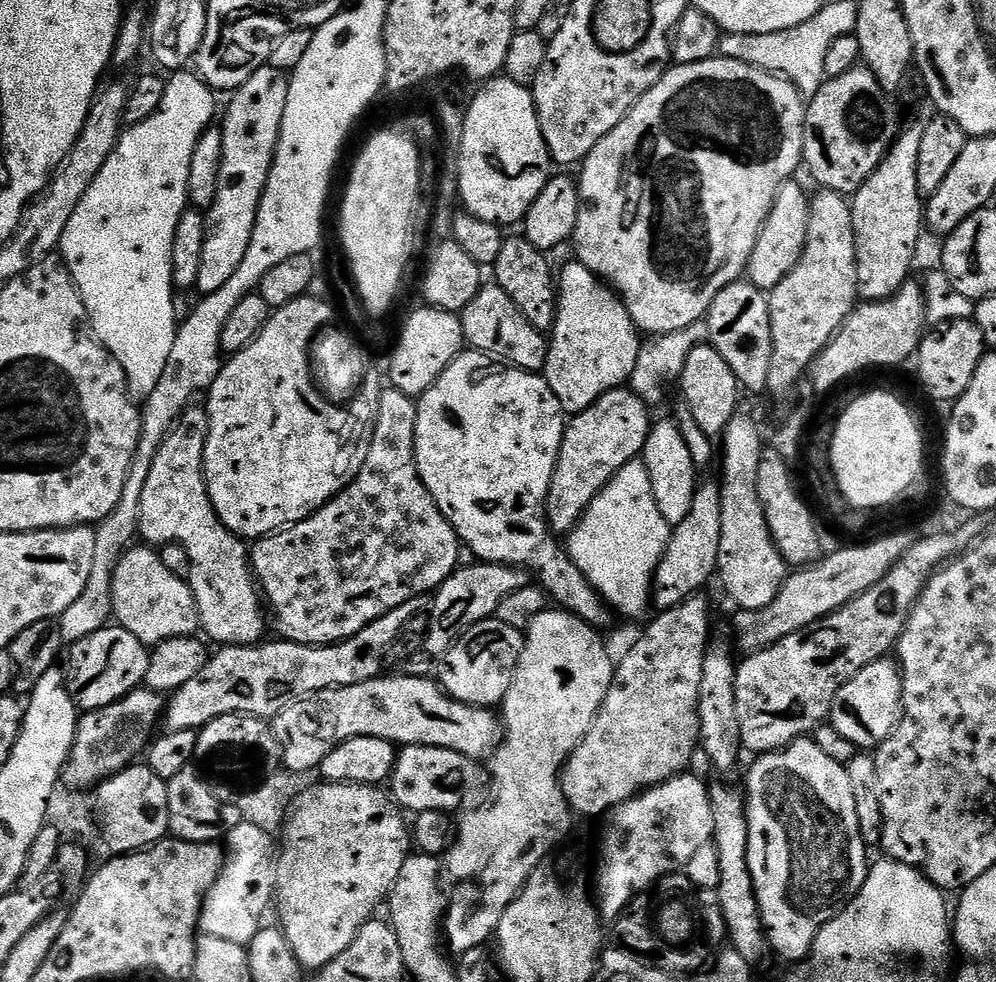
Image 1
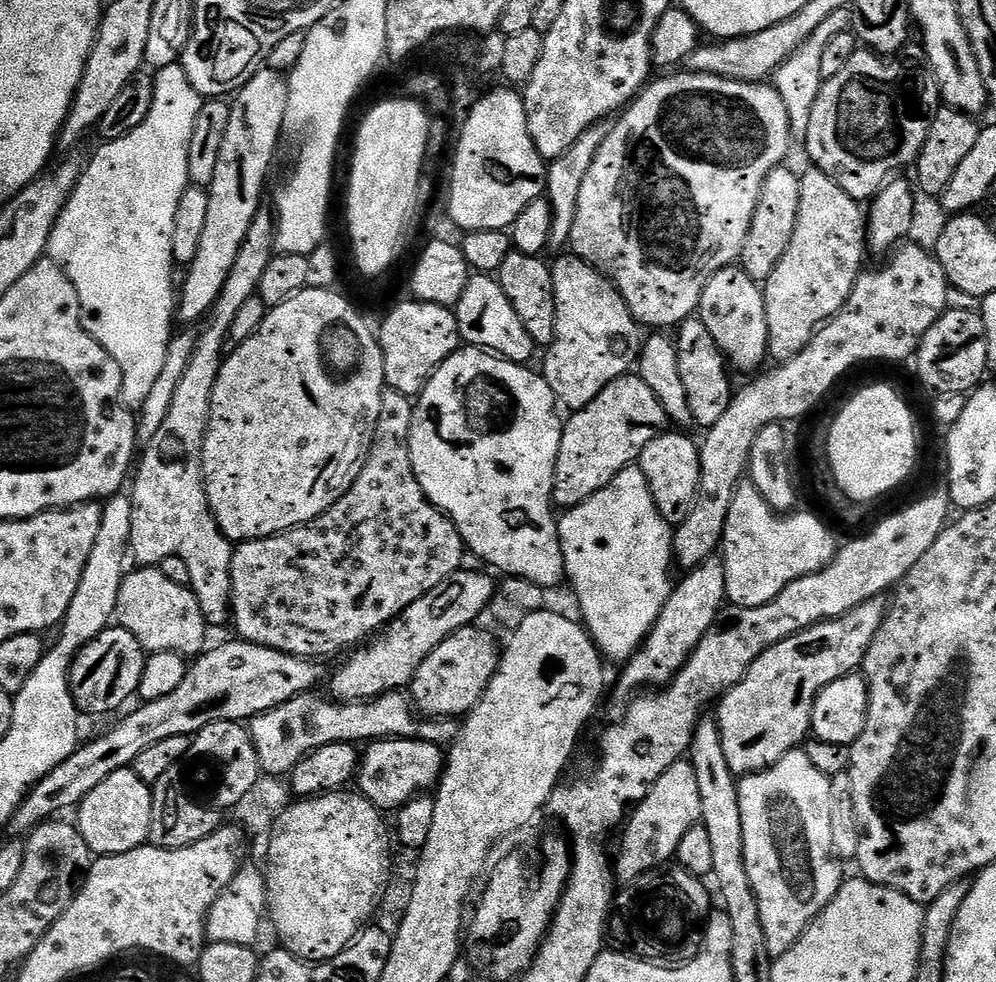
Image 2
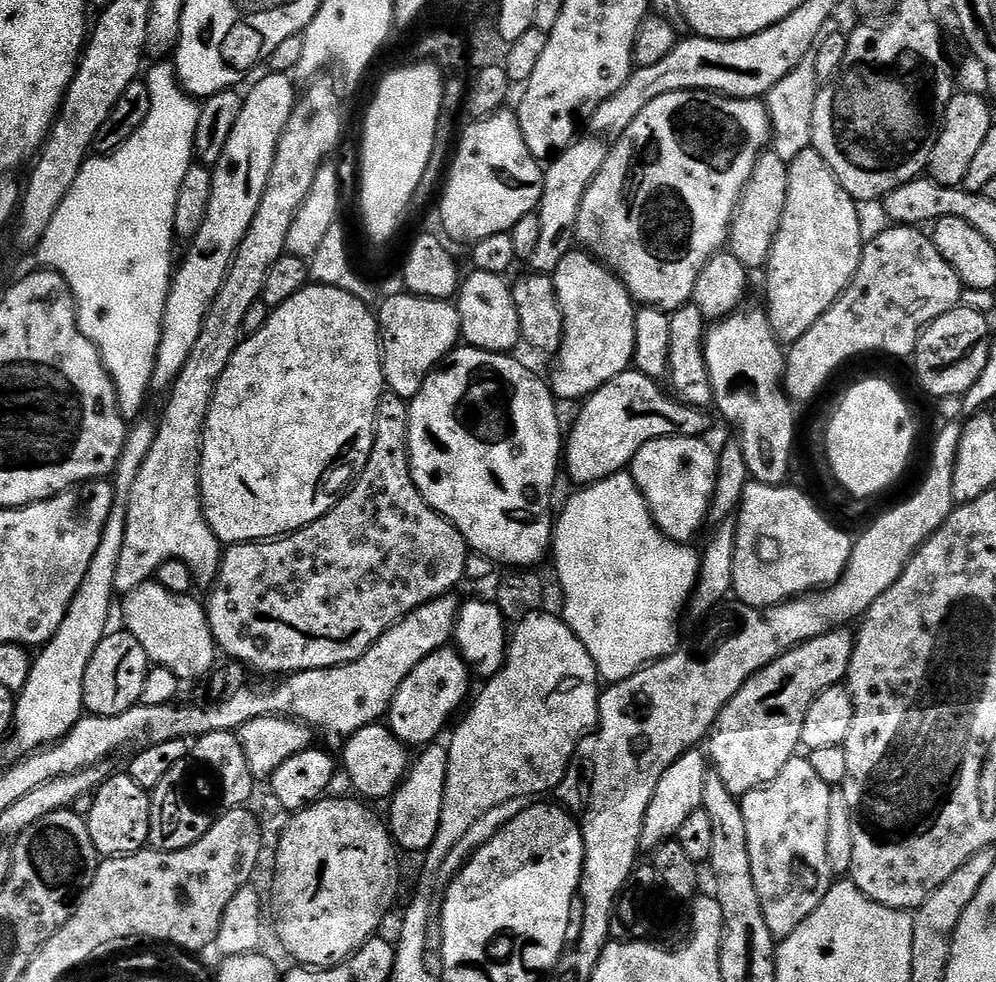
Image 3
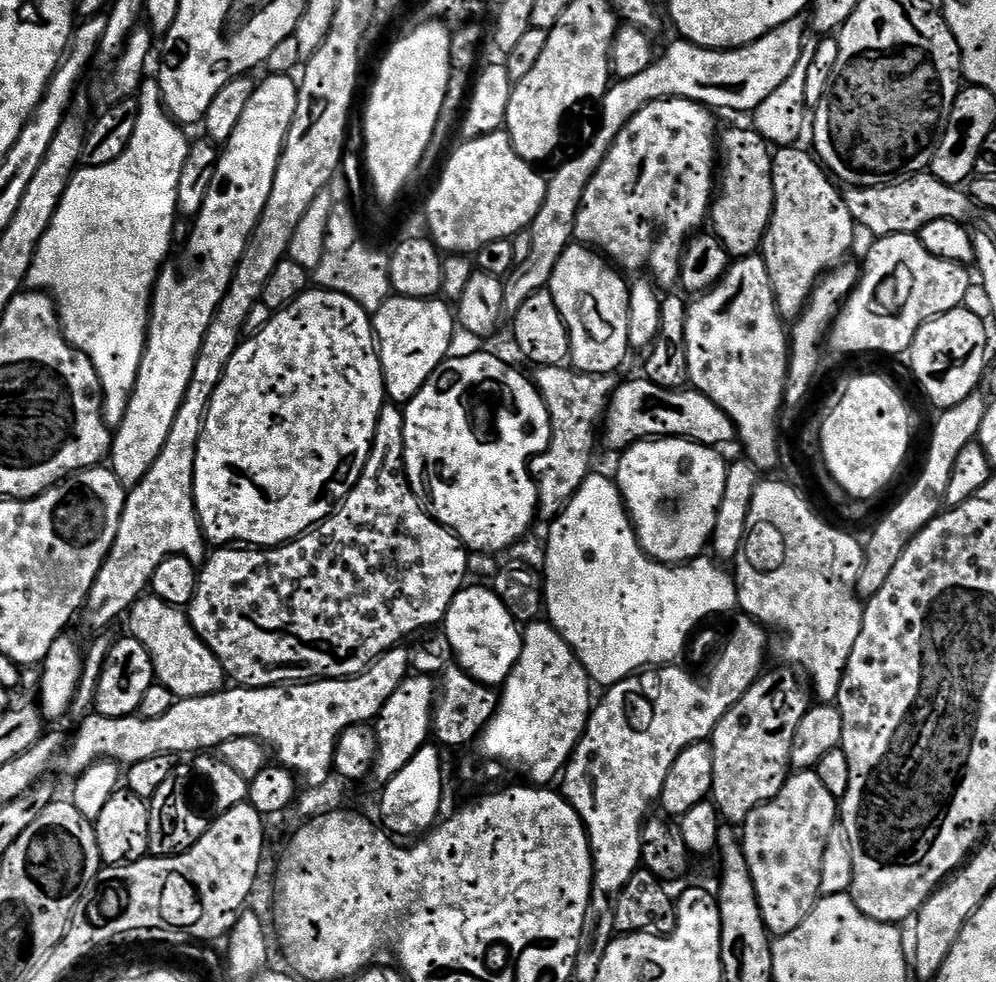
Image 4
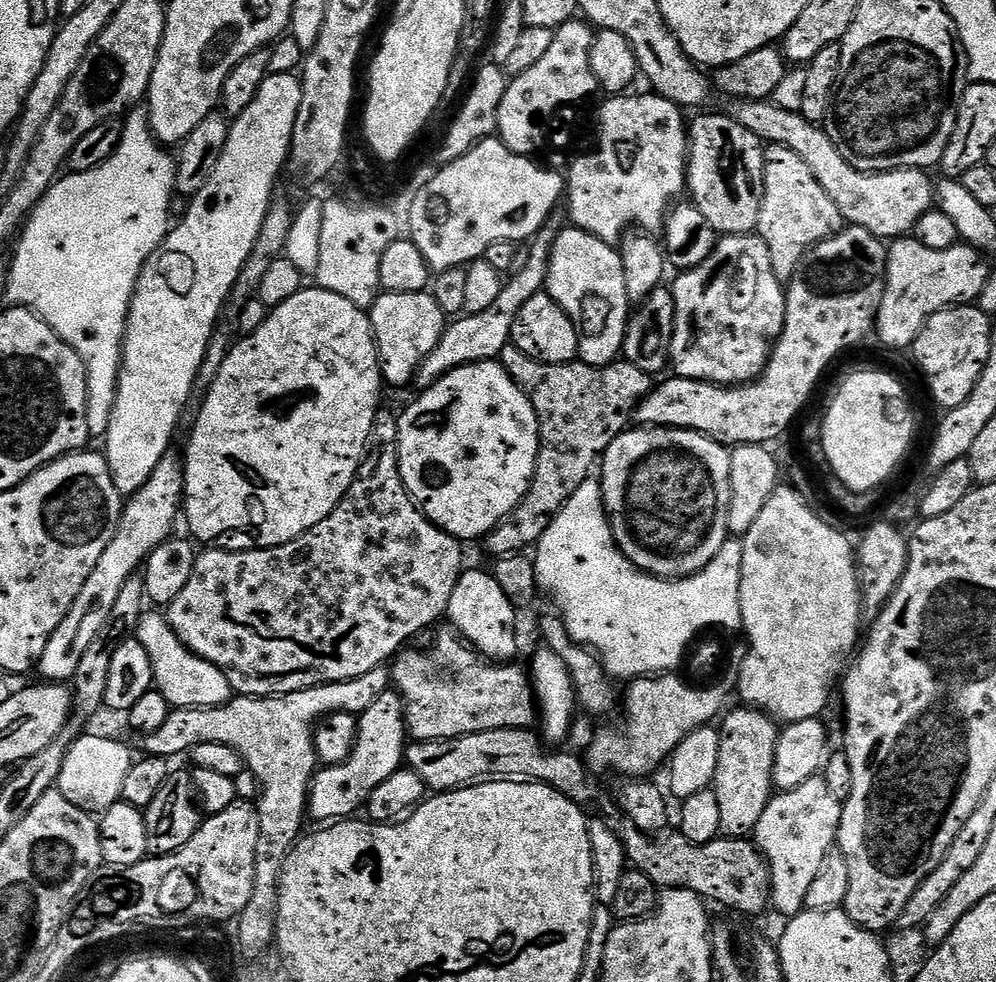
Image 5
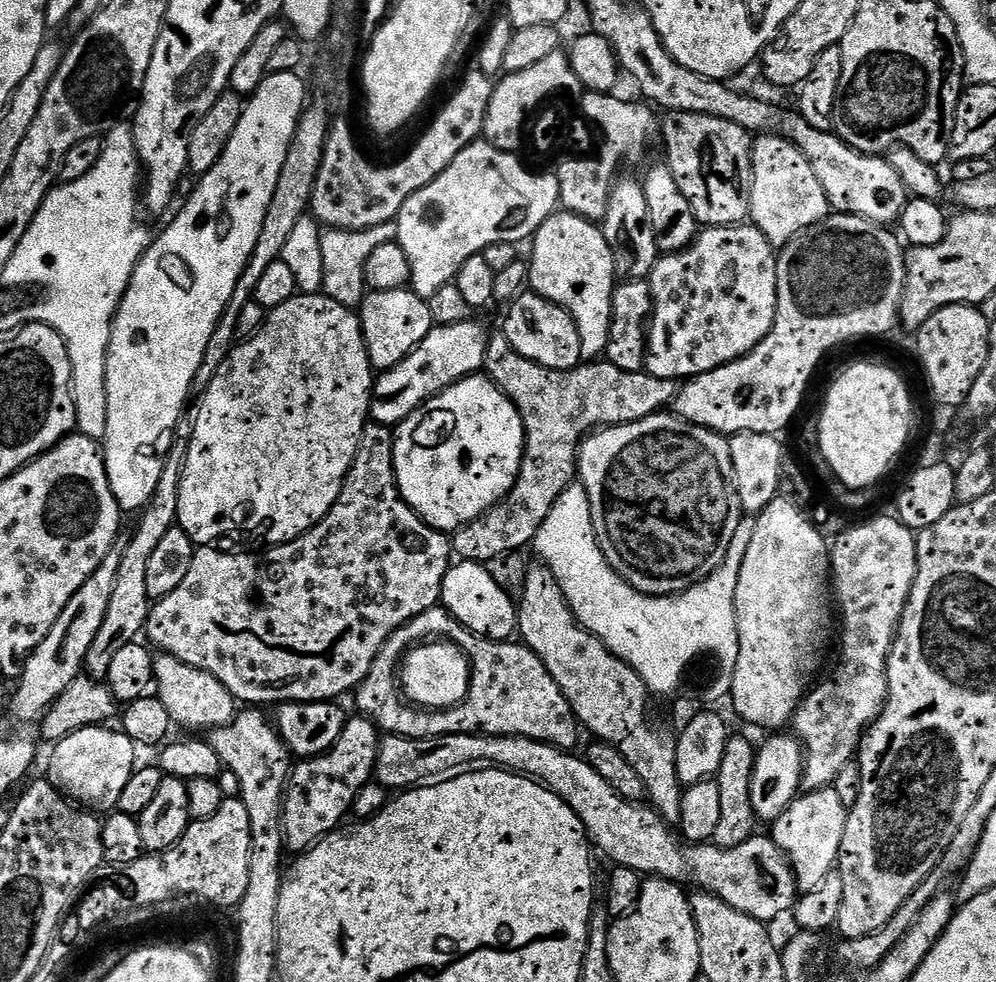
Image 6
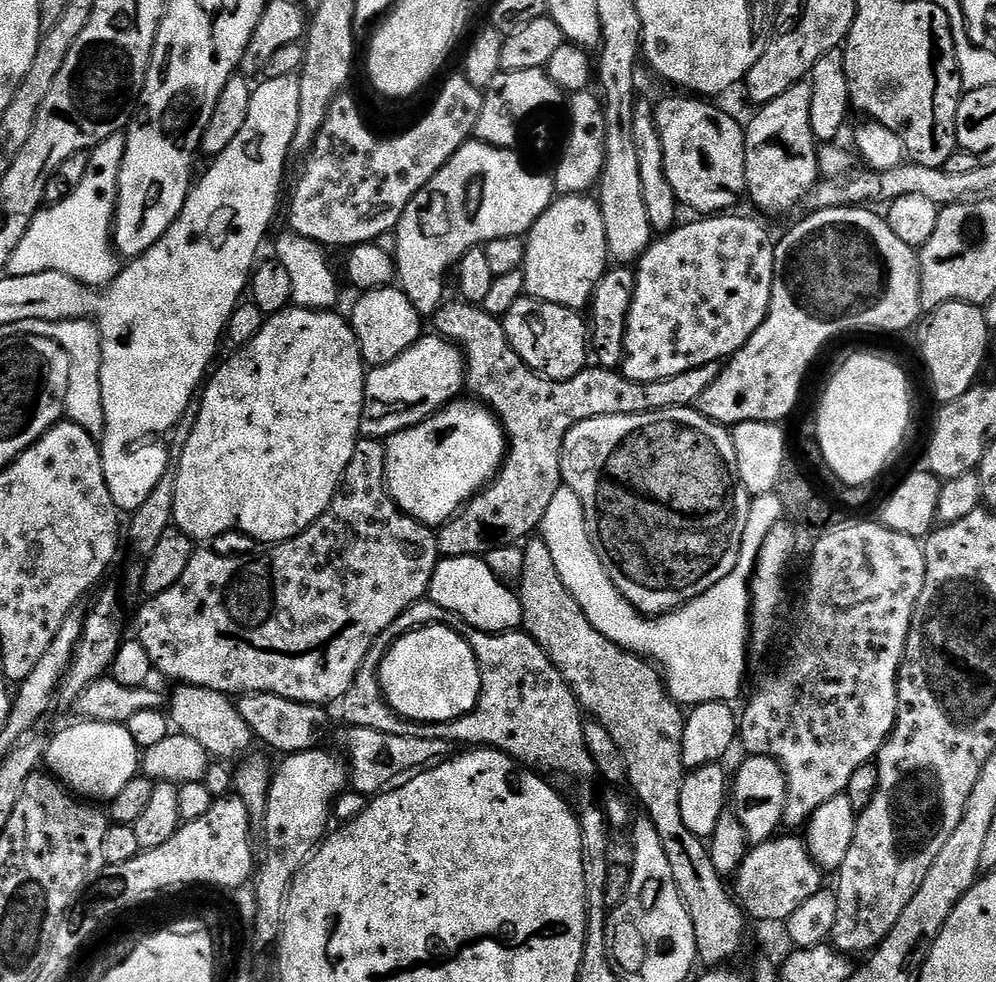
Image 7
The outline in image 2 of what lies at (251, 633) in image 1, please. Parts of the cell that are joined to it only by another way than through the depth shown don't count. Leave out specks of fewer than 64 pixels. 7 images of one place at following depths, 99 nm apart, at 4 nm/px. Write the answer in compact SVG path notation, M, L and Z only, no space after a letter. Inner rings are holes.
M257 212L242 242L242 250L238 250L230 278L226 278L226 286L222 286L222 294L207 319L208 329L199 333L196 349L190 356L190 366L178 384L166 419L156 431L152 442L156 444L150 445L144 461L143 456L139 461L135 473L136 485L130 489L134 507L130 552L137 560L135 563L140 566L158 566L171 556L182 558L182 562L190 566L190 587L202 606L204 619L212 626L227 625L230 620L234 544L220 531L212 508L208 505L204 485L204 443L208 437L214 386L218 382L220 365L224 362L230 344L234 320L238 310L242 310L242 305L257 295L262 274L266 266L270 266L277 251L276 221L273 213L268 212Z

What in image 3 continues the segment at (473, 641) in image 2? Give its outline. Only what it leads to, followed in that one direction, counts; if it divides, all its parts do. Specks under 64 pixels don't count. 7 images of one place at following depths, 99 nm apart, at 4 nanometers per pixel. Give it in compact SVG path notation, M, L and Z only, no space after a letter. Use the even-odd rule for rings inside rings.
M455 647L439 648L434 654L418 662L418 666L410 670L406 682L398 686L398 694L394 694L392 705L388 707L386 713L388 727L403 744L409 746L432 744L438 737L436 735L447 726L448 719L465 707L469 699L468 676L470 677L470 669Z

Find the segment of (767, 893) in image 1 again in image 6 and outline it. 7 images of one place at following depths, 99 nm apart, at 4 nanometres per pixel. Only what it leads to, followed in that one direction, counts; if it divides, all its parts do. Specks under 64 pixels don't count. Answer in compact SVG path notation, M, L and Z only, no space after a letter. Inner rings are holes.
M835 787L823 788L797 796L796 801L779 818L771 821L772 840L787 854L796 876L796 887L801 893L814 890L814 886L819 886L822 878L829 876L837 867L849 811L842 806Z

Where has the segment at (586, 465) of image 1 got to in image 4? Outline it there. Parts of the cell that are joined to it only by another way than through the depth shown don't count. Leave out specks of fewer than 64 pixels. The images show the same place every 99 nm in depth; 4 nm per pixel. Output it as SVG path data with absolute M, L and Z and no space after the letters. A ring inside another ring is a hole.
M646 378L617 383L616 393L604 415L602 440L615 450L623 450L639 440L679 436L709 446L721 446L737 439L736 427L708 395L691 386L663 388Z

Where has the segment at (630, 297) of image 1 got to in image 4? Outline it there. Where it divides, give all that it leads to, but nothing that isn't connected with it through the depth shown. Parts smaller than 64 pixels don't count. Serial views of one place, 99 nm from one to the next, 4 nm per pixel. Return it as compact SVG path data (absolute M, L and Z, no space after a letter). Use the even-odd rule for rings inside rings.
M679 98L650 102L638 110L612 143L602 166L598 166L594 178L590 178L590 186L586 186L576 219L575 239L603 254L625 273L640 274L644 267L648 267L647 275L661 289L675 285L680 279L684 245L701 227L699 224L709 219L714 199L714 181L718 176L718 131L711 115L715 116L705 105Z

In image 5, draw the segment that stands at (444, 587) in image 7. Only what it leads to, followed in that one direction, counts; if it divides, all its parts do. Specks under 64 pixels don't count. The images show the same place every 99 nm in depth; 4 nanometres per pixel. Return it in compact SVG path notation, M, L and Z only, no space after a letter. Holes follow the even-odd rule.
M465 571L461 575L460 581L454 586L454 594L448 603L446 616L449 621L452 619L453 625L451 624L451 627L487 660L508 662L515 657L512 655L516 652L516 616L518 616L518 610L512 605L510 598L506 598L506 594L502 594L502 586L498 586L498 582L492 577L491 571Z

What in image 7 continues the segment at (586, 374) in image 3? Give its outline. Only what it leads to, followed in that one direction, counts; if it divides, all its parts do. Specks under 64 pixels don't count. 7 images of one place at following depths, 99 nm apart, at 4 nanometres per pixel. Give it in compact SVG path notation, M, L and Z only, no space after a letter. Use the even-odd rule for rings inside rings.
M588 194L557 195L552 205L536 219L534 226L526 233L524 291L537 300L584 310L591 305L594 290L609 264L606 226L602 226L599 199Z

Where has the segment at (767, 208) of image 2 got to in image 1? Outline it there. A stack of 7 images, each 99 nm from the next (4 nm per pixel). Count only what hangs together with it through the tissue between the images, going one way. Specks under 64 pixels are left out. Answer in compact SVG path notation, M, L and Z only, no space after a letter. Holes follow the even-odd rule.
M796 178L788 180L778 190L778 194L774 198L774 206L758 234L758 242L754 242L754 250L750 254L750 262L746 269L747 283L758 286L767 293L771 293L772 288L778 286L778 282L782 282L782 278L786 278L786 274L790 274L790 270L794 270L794 266L798 266L798 258L802 258L802 250L806 250L806 234L810 230L812 201L810 192L807 192L798 181L799 179Z

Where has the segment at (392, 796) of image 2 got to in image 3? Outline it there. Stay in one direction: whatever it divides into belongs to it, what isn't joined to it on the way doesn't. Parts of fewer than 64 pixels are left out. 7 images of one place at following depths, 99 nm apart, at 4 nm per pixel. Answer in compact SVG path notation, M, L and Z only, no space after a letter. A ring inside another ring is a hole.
M377 722L362 726L354 735L343 741L344 762L342 758L342 772L348 775L352 788L357 797L365 801L387 801L391 798L399 785L403 782L410 767L409 745L403 744L387 723Z

